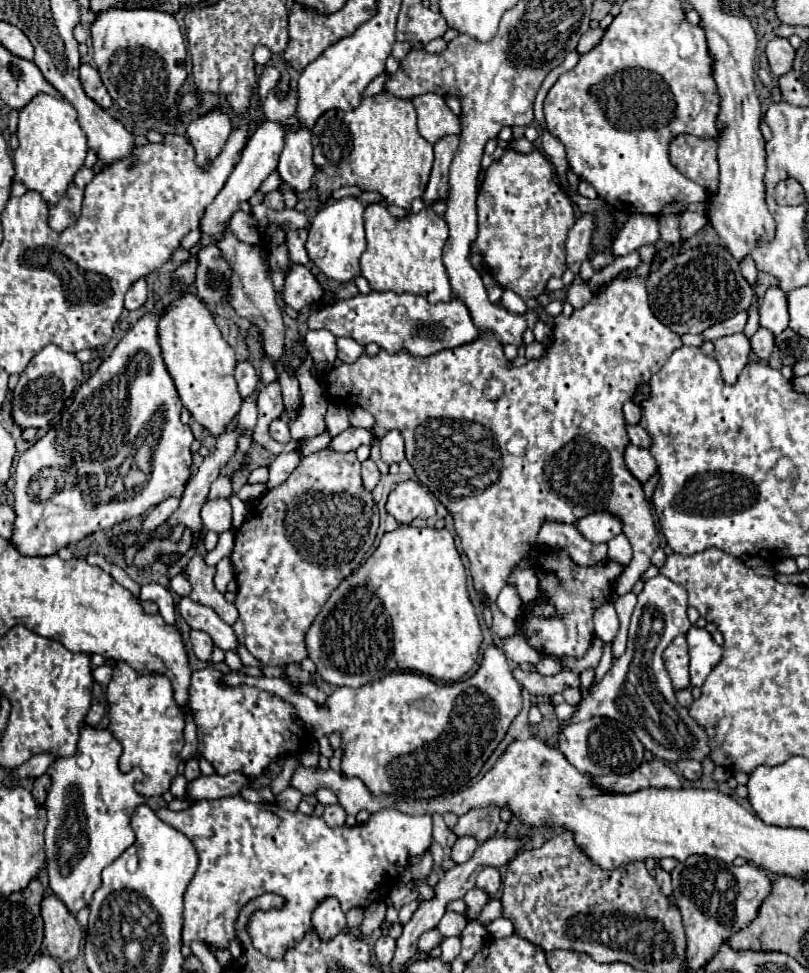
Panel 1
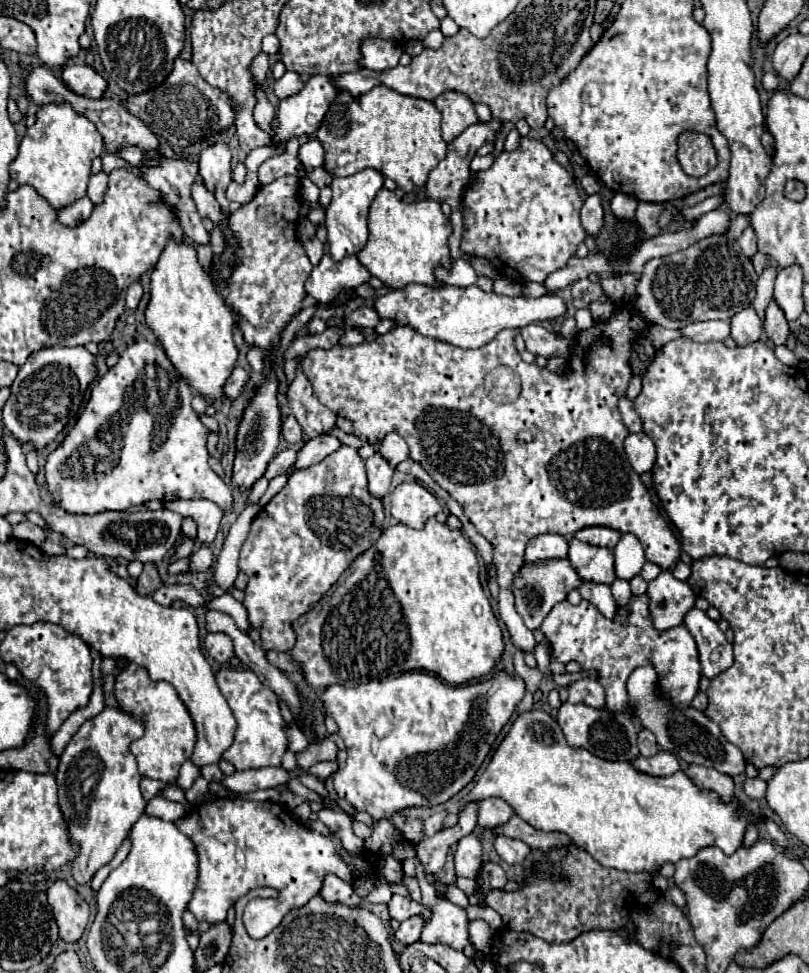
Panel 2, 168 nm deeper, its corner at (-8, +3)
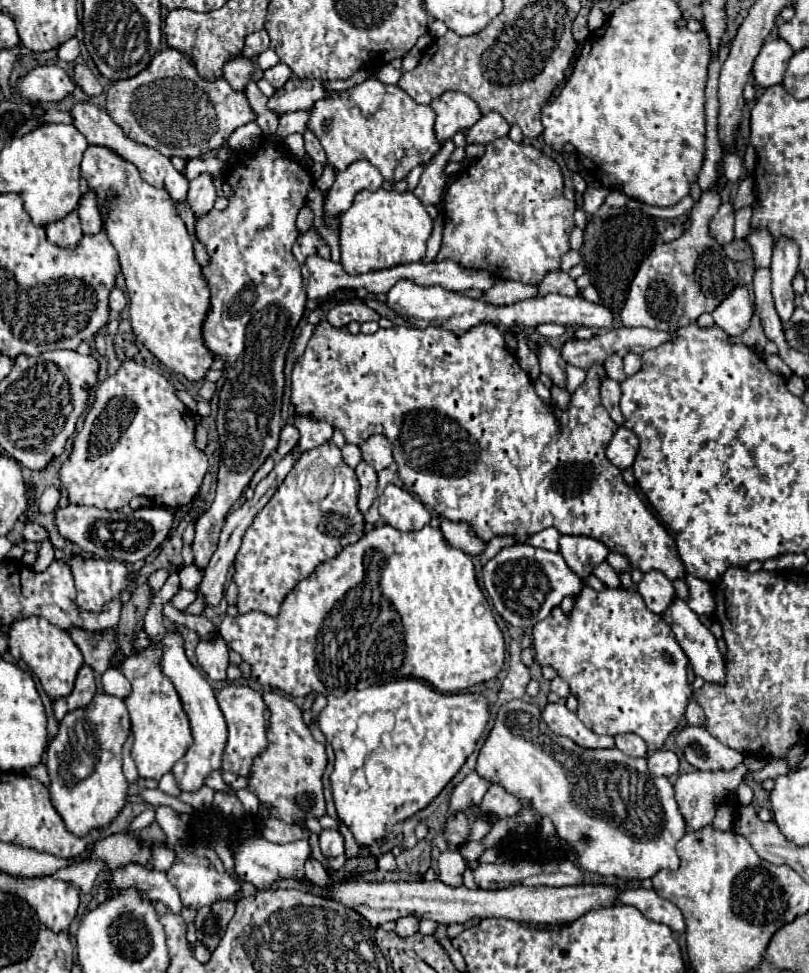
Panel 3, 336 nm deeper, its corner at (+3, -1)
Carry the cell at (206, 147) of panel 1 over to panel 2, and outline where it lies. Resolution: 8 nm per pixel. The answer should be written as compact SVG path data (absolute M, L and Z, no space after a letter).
M216 142L200 154L200 176L204 186L214 192L216 188L228 188L232 182L232 154L224 142Z

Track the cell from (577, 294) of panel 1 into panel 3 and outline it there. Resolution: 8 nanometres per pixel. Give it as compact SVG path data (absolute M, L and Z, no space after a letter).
M555 270L555 272L549 272L543 282L539 284L539 296L545 296L545 294L561 294L561 296L577 296L577 286L575 286L575 280L569 278L569 274L561 272L561 270Z

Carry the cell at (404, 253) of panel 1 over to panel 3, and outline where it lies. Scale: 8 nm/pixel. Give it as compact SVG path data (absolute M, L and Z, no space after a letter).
M363 190L355 196L353 206L341 214L341 264L347 274L367 274L387 270L399 264L421 262L427 252L427 238L433 220L413 192L377 192Z

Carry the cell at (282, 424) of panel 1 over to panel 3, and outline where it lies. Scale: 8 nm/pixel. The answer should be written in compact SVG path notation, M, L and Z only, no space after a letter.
M285 424L283 430L281 430L281 438L279 438L279 446L277 446L277 452L281 456L289 454L295 446L297 446L297 440L299 440L299 432L293 424Z

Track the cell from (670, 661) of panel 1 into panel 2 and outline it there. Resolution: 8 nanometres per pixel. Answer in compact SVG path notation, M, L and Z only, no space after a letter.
M632 594L628 604L616 606L614 618L608 620L588 600L582 600L578 606L572 606L568 600L564 600L558 602L542 622L542 632L550 642L552 656L558 662L566 664L570 660L576 660L584 670L598 672L596 680L604 686L606 692L604 708L610 712L634 714L626 692L626 680L632 670L646 664L654 666L658 674L658 690L674 706L690 706L692 698L698 692L702 668L692 634L684 624L664 632L656 630L650 620L648 602L648 594Z

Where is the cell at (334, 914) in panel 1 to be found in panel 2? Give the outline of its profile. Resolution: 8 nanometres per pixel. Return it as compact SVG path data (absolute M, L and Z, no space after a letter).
M326 874L324 876L324 884L320 890L322 898L328 902L340 902L346 906L360 906L360 896L352 890L352 886L348 882L344 882L342 878L338 878L336 874Z

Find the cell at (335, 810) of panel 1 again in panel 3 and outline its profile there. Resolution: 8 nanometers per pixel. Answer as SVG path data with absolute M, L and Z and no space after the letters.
M325 828L319 834L319 844L321 844L321 852L327 858L335 858L341 856L345 852L345 844L343 844L343 836L339 830L329 830Z

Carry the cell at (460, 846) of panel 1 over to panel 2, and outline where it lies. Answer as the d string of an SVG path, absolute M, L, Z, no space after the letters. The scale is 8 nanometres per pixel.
M468 834L458 842L458 848L454 852L454 866L456 876L476 878L478 868L482 866L482 844L474 834Z

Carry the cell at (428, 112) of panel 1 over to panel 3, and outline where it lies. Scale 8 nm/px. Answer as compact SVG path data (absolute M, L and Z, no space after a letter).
M445 92L431 102L431 108L437 114L435 136L439 142L445 142L457 132L471 128L481 118L477 104L463 92Z

